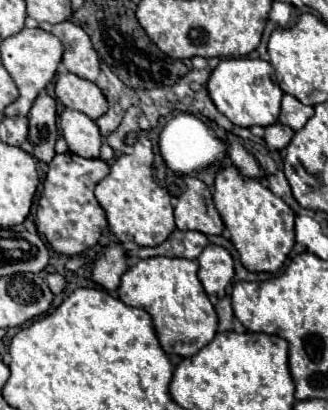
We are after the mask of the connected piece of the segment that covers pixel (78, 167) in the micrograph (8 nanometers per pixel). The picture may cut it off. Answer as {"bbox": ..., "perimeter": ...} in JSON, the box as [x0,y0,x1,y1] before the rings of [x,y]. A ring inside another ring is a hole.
{"bbox":[37,152,109,256],"perimeter":[[[71,152],[55,154],[45,176],[37,208],[37,230],[47,238],[55,252],[73,256],[99,242],[101,232],[107,228],[107,214],[97,202],[93,190],[103,178],[107,178],[107,174],[109,164],[99,158],[81,158]]]}

